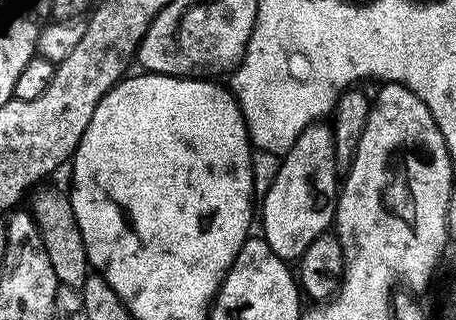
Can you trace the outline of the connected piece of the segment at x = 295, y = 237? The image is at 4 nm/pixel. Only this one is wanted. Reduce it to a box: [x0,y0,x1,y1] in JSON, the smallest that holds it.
[262,123,336,262]

